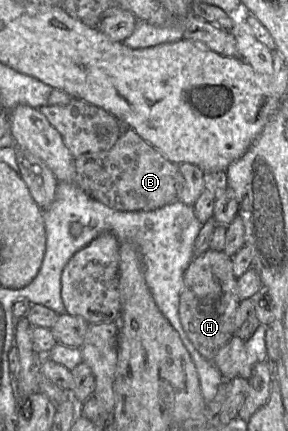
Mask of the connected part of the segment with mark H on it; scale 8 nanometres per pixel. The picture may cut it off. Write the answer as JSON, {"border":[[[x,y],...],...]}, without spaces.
{"border":[[[208,249],[191,261],[183,276],[179,317],[188,338],[205,359],[212,362],[218,351],[234,337],[234,317],[240,300],[237,291],[237,277],[233,272],[232,256],[223,250]]]}

